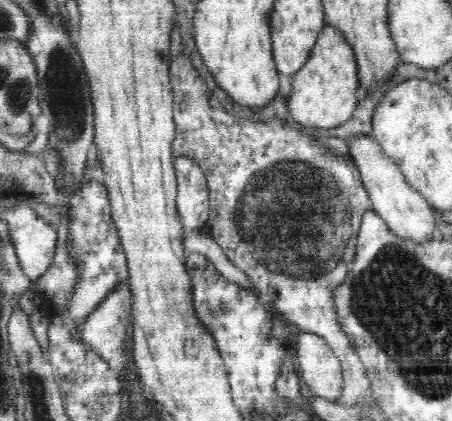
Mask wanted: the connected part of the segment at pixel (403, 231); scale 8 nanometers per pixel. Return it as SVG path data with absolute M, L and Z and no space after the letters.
M354 135L348 140L351 161L359 170L361 181L372 200L372 206L392 229L392 232L402 239L416 243L433 238L435 216L433 207L412 186L409 186L400 167L384 154L382 147L372 136Z

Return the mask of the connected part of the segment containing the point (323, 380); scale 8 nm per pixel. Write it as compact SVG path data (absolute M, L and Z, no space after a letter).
M298 331L293 342L304 388L324 399L337 400L343 385L342 368L328 343L312 331Z

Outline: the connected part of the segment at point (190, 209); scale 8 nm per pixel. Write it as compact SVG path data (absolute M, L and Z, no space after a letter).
M184 156L174 157L173 165L177 180L177 210L181 216L184 234L187 235L194 229L202 230L209 219L209 188L204 171L191 159L185 158Z

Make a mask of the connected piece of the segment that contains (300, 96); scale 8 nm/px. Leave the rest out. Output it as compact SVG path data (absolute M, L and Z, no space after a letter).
M324 24L321 31L306 64L292 75L293 87L287 98L287 105L290 116L298 124L315 129L329 129L340 126L340 124L352 118L361 96L358 92L358 65L356 65L356 57L354 51L352 51L352 46L332 25Z

